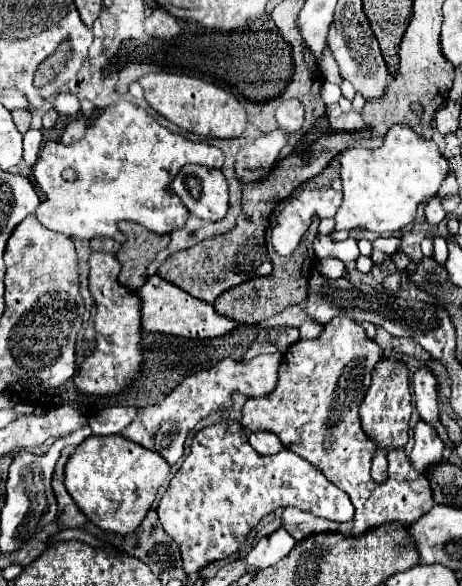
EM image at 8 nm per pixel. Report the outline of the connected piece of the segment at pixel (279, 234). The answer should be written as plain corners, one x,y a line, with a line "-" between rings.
332,188
302,190
292,196
291,201
282,208
282,214
276,218
276,226
272,228
272,244
274,244
276,252
282,256
292,254
292,250
298,246
302,234
308,230
312,216
318,214
320,218
334,218
334,214
338,212
340,206
342,206
342,191
336,191

